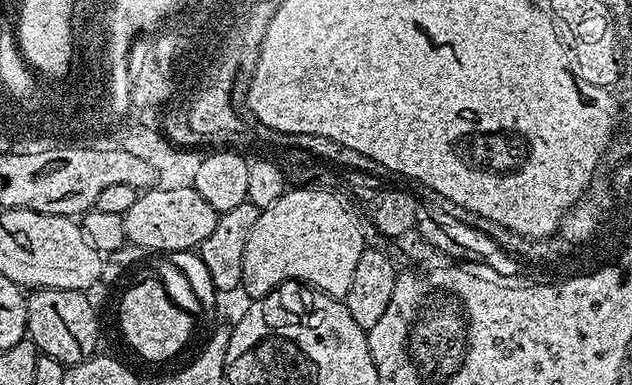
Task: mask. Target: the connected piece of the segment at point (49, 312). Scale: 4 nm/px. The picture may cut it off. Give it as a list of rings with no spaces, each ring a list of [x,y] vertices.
[[[33,289],[27,296],[29,340],[45,357],[58,359],[64,366],[76,365],[97,352],[100,321],[89,294],[78,289]]]

